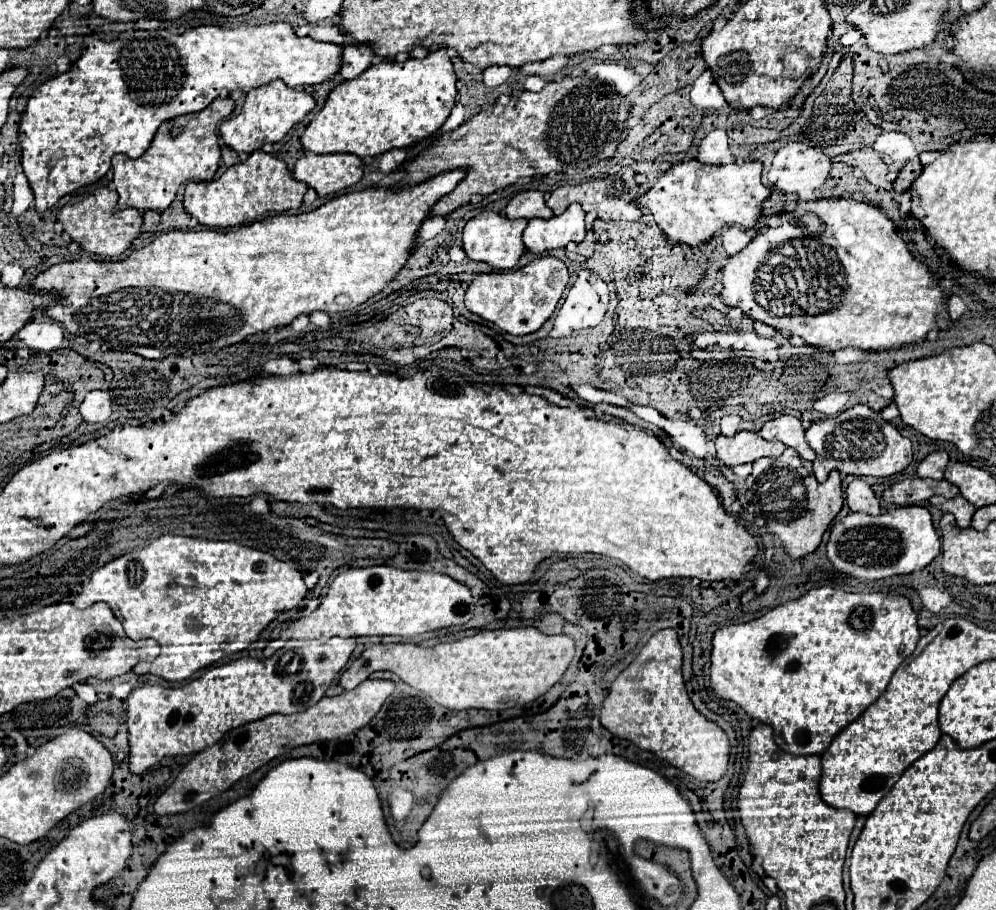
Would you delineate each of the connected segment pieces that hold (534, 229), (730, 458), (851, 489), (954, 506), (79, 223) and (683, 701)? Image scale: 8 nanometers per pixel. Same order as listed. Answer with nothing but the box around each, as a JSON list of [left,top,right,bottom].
[[523,202,585,254],[715,430,785,466],[847,478,881,514],[941,496,975,528],[57,186,143,258],[601,628,731,782]]

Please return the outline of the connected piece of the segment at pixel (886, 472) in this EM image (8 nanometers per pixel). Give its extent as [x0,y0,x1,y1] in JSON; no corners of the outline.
[807,404,911,482]

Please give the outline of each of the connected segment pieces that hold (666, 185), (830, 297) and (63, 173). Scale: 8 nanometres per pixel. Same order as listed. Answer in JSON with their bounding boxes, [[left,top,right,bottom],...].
[[639,160,771,246],[721,198,951,352],[19,22,341,212]]

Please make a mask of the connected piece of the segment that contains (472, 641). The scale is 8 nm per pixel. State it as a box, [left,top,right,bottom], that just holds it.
[341,626,575,710]

